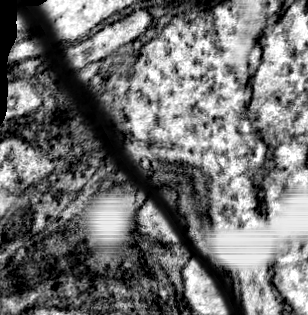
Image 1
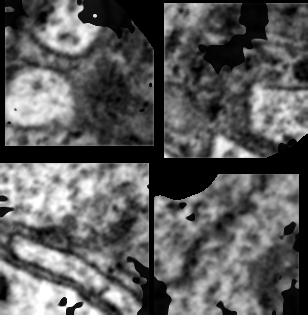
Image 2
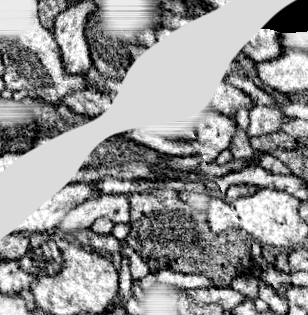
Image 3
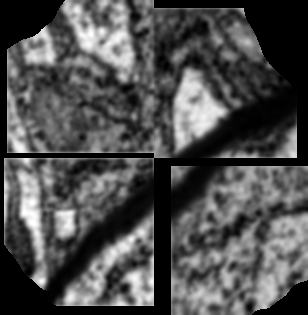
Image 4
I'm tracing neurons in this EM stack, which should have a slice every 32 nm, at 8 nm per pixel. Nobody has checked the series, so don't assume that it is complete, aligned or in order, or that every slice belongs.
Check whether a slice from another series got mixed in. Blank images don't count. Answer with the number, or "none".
3

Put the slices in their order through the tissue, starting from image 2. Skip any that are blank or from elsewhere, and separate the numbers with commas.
2, 1, 4

